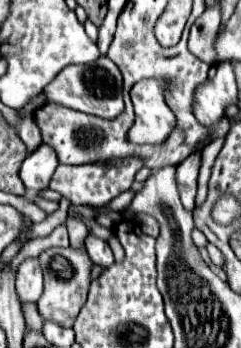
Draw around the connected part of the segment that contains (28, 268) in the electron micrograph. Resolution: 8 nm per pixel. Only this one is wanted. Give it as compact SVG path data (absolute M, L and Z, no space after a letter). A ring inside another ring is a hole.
M28 257L18 265L16 291L22 303L38 301L42 295L42 269L38 257Z

